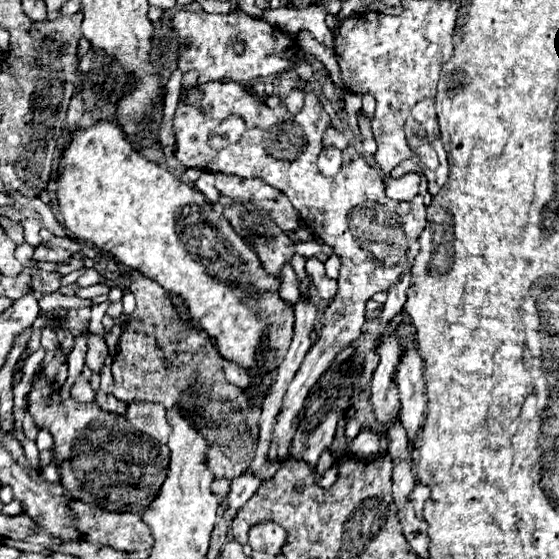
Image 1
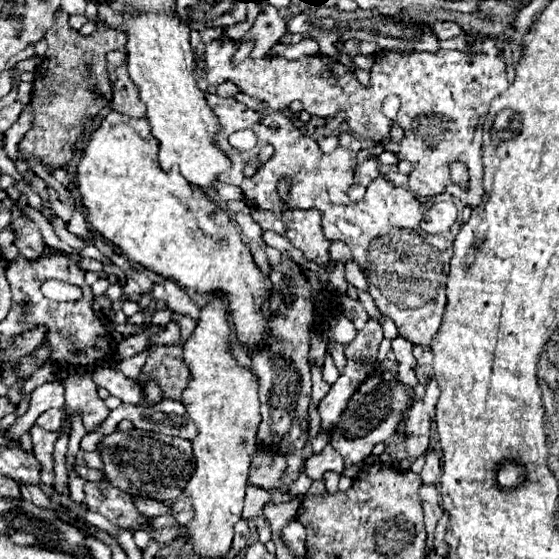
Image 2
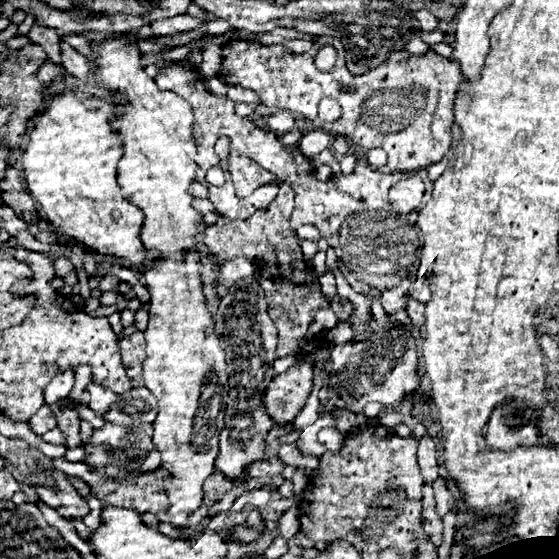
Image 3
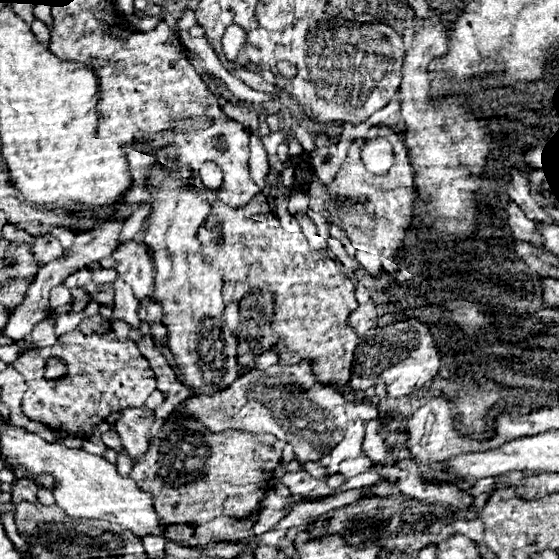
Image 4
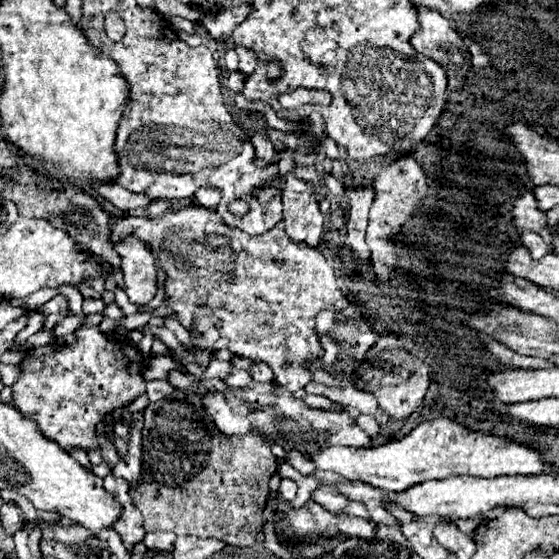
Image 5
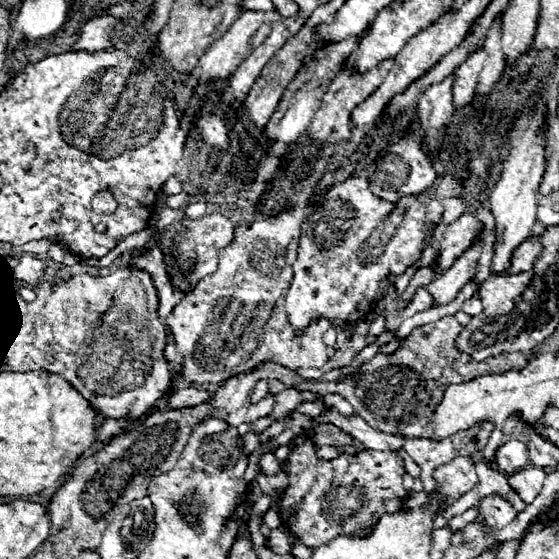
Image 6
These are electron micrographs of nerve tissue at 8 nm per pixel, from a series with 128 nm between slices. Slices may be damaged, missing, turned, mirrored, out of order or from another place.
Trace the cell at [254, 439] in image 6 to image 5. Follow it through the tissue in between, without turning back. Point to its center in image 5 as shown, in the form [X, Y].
[91, 289]

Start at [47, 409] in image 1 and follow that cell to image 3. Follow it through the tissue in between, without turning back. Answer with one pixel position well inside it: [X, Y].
[120, 452]

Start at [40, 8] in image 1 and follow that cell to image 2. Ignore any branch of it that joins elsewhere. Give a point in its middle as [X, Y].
[74, 2]

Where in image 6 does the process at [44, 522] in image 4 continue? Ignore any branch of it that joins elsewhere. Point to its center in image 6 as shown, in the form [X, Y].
[496, 511]

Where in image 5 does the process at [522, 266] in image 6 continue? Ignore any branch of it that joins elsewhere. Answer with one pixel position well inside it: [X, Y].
[327, 495]

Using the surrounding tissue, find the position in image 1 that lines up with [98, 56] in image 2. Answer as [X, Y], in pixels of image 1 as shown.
[60, 47]

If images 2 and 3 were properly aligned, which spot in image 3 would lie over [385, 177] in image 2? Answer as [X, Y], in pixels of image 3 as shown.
[349, 162]

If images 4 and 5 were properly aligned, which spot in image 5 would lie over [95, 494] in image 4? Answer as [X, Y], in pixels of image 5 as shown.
[78, 502]

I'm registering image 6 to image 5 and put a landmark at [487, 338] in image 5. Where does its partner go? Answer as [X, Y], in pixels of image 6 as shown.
[384, 81]

